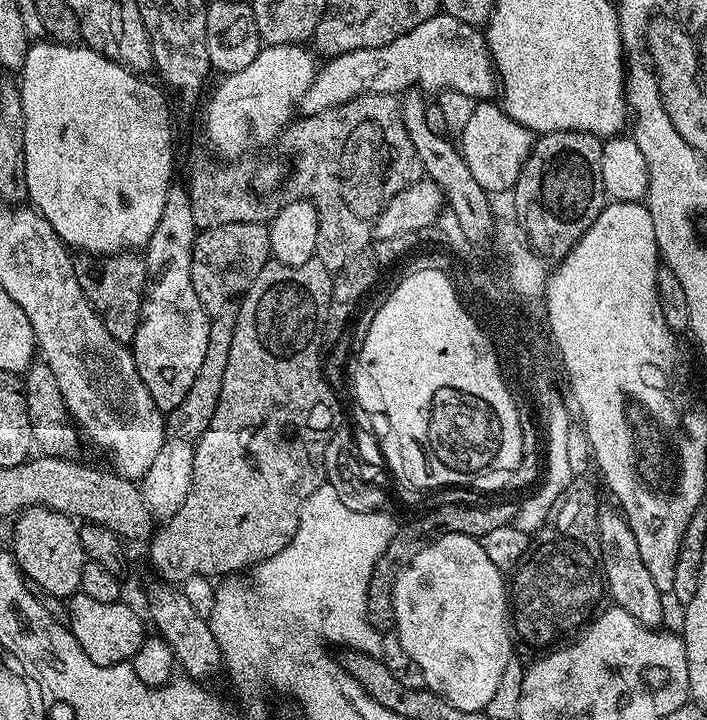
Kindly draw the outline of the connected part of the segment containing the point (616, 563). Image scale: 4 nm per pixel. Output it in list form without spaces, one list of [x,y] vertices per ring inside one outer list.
[[[616,510],[601,511],[598,518],[598,542],[602,550],[604,583],[611,603],[626,610],[626,614],[634,617],[643,628],[659,629],[664,620],[665,597],[658,586],[654,586],[654,578],[650,578],[650,570],[646,570],[646,562],[642,562],[638,541],[634,538],[634,530],[630,530],[626,517]]]

